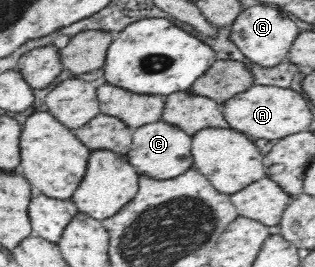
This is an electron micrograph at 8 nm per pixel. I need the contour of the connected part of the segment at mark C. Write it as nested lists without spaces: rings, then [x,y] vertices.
[[[163,120],[144,124],[144,126],[134,129],[132,140],[132,148],[126,157],[139,175],[143,174],[143,176],[149,176],[156,180],[168,180],[168,178],[176,178],[176,176],[184,174],[194,164],[191,136],[181,128]]]

